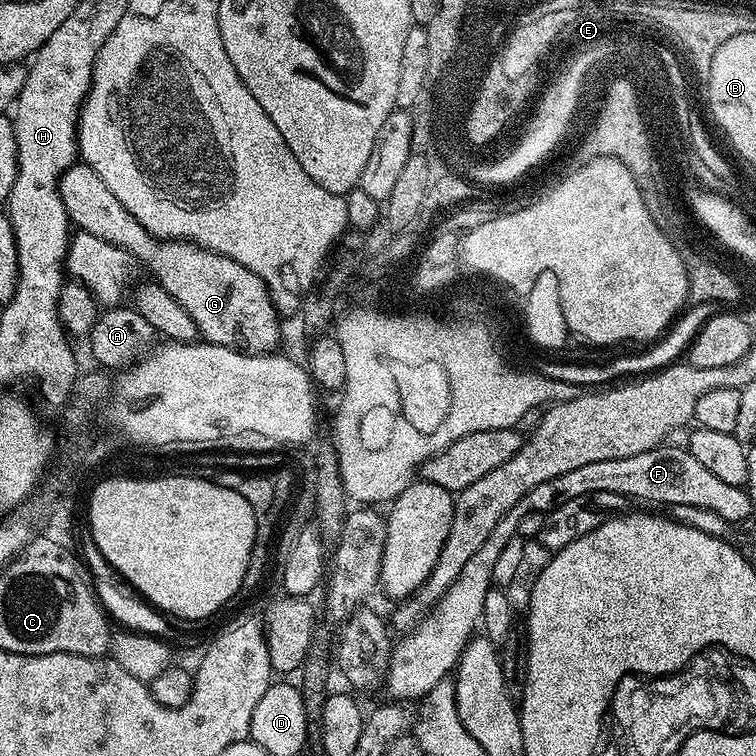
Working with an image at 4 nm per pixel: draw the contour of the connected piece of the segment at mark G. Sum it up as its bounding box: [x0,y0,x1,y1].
[60,162,282,354]

